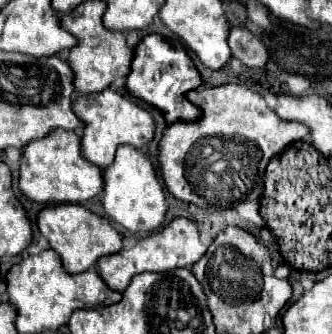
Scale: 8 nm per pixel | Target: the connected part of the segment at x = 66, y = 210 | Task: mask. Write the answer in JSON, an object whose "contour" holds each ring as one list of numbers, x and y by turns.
{"contour":[[61,204,61,206,41,210,41,214,37,218,37,228,49,240,51,248,55,252,59,252,63,266,71,274,81,274,81,272,93,268,101,256,117,254,123,248,123,238,111,226,111,222,105,216,89,212,81,204]]}

